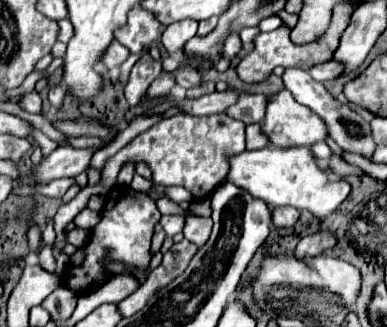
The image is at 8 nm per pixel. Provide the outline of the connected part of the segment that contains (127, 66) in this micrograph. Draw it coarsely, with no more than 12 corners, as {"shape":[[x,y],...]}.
{"shape":[[146,49],[138,54],[132,54],[120,66],[120,84],[126,86],[130,78],[134,62],[141,57]]}

